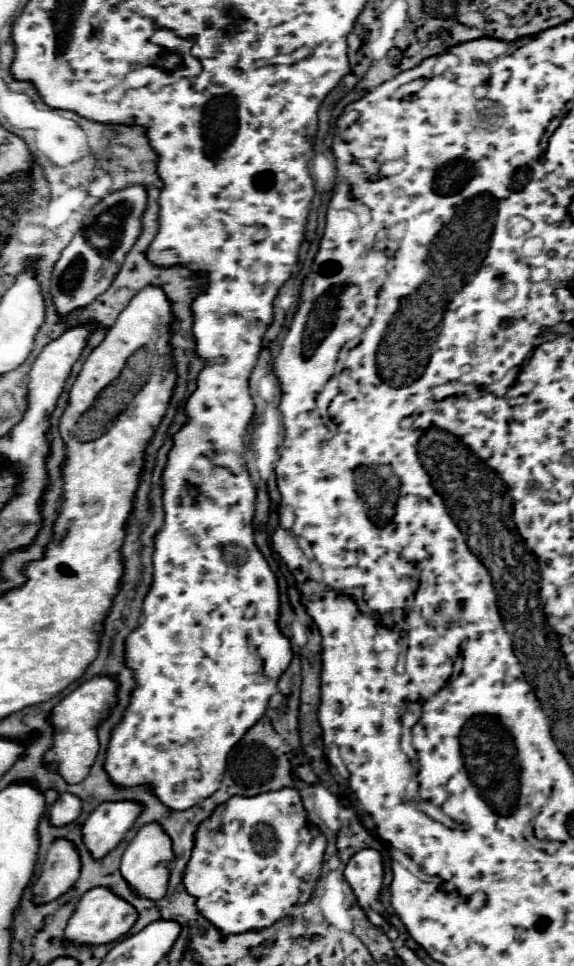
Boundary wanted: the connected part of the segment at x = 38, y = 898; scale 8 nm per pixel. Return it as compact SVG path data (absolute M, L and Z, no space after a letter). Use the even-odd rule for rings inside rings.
M55 840L47 852L43 872L33 884L33 904L41 906L65 894L79 878L79 854L69 840Z

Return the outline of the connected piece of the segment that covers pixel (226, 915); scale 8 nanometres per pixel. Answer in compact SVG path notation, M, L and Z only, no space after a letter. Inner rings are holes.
M281 788L259 796L231 796L225 804L219 804L203 824L199 824L195 830L195 848L191 850L191 858L183 870L183 886L187 888L187 894L195 898L199 914L219 930L223 940L231 934L265 930L277 920L291 916L293 906L311 898L321 874L327 838L309 828L307 812L295 788Z

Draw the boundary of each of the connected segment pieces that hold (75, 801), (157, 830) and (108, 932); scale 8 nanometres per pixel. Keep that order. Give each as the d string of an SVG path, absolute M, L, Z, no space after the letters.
M61 794L49 810L49 824L67 826L67 824L75 822L79 814L81 814L81 800L71 794Z
M151 822L151 824L145 824L137 832L133 842L123 852L119 872L137 896L147 898L147 900L161 900L167 892L167 880L169 880L169 868L167 866L173 858L175 856L173 856L173 850L171 850L169 836L163 832L163 828L157 822Z
M93 888L85 892L73 912L73 916L67 922L65 934L63 934L63 944L87 944L87 946L101 946L109 942L121 940L129 928L135 924L137 912L131 904L115 896L109 888Z

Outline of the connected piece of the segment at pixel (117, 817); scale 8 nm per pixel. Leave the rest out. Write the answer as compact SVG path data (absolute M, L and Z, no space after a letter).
M105 802L81 826L83 842L95 860L107 856L127 834L141 812L137 802Z

